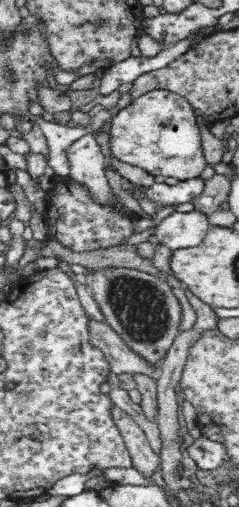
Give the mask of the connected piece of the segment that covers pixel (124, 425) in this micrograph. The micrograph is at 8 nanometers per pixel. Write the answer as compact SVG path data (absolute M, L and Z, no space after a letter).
M115 404L110 406L110 417L113 418L122 439L124 439L127 450L132 457L132 463L134 463L133 467L144 477L151 477L161 460L152 451L142 428L132 419L130 414L127 414Z

